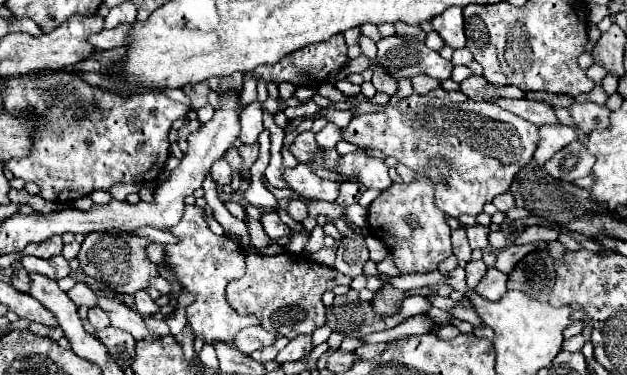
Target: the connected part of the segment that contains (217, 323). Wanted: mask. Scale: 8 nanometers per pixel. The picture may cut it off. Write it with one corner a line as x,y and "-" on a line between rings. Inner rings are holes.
185,205
181,221
167,231
177,237
177,243
163,245
165,265
173,271
181,289
195,297
193,303
187,307
187,323
191,325
195,337
203,337
207,345
221,341
233,347
235,335
241,329
249,325
259,325
259,319
255,315
239,315
237,311
233,311
225,297
227,283
237,277
237,271
245,271
245,255
241,251
241,245
227,235
215,235
207,227
203,207
197,205

